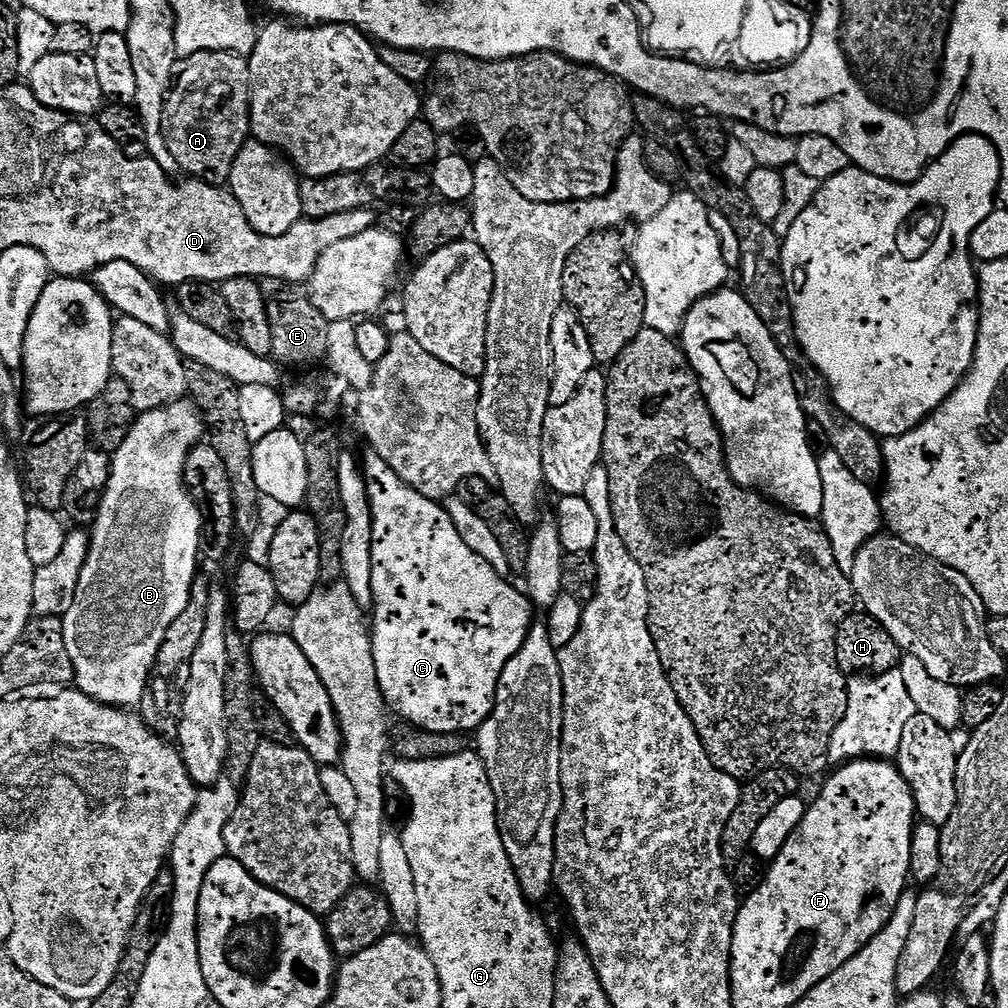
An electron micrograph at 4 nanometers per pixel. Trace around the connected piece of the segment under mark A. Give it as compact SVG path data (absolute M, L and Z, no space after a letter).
M203 52L202 54L183 57L179 61L174 83L168 90L168 99L164 101L162 126L164 127L164 146L170 150L170 154L174 154L176 167L181 173L185 172L183 174L185 177L201 180L203 184L227 185L231 178L231 168L234 166L235 159L238 158L244 144L250 140L252 131L252 79L250 78L247 59L232 52Z

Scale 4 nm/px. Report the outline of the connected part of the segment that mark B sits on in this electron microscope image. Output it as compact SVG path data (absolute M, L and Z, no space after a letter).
M181 398L167 404L165 408L155 408L149 412L139 413L136 421L132 423L132 429L126 434L126 442L122 442L122 446L118 446L118 450L111 453L112 473L110 474L110 482L104 491L100 508L95 514L94 523L91 525L93 528L90 528L88 557L82 566L82 574L78 578L78 590L74 594L74 602L68 613L62 618L64 621L64 641L66 642L66 650L70 654L75 687L79 691L85 692L90 699L98 701L99 704L125 710L135 709L139 705L140 699L147 693L148 680L152 676L152 667L158 658L158 650L162 650L166 630L170 630L174 618L178 618L190 602L192 584L198 575L196 555L202 552L202 513L197 497L189 492L188 486L184 482L184 467L188 461L188 455L196 449L197 444L205 439L205 436L206 424L196 404Z

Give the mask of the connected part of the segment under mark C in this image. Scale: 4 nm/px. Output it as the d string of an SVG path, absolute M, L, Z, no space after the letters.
M368 454L362 460L362 471L364 481L368 487L370 498L370 510L372 511L372 603L374 613L370 620L370 631L372 633L372 649L374 650L374 666L378 670L378 686L384 695L385 705L393 713L401 717L401 721L413 724L415 728L425 728L431 732L459 732L461 734L472 734L479 729L480 725L488 719L492 713L492 706L496 703L496 688L500 685L502 670L522 650L524 640L528 637L528 631L534 623L534 605L523 591L520 592L503 576L499 576L486 561L466 542L462 542L462 534L454 526L447 507L443 503L426 498L418 494L409 484L404 484L398 474L384 459L375 454Z

